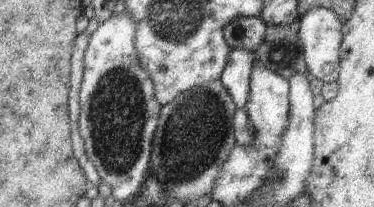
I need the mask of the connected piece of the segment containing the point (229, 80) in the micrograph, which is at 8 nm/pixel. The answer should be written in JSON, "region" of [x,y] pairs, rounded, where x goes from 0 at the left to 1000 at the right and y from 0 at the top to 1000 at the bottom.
{"region":[[[655,227],[620,232],[588,377],[594,411],[618,459],[631,522],[655,541],[676,319],[679,251],[671,237]]]}

